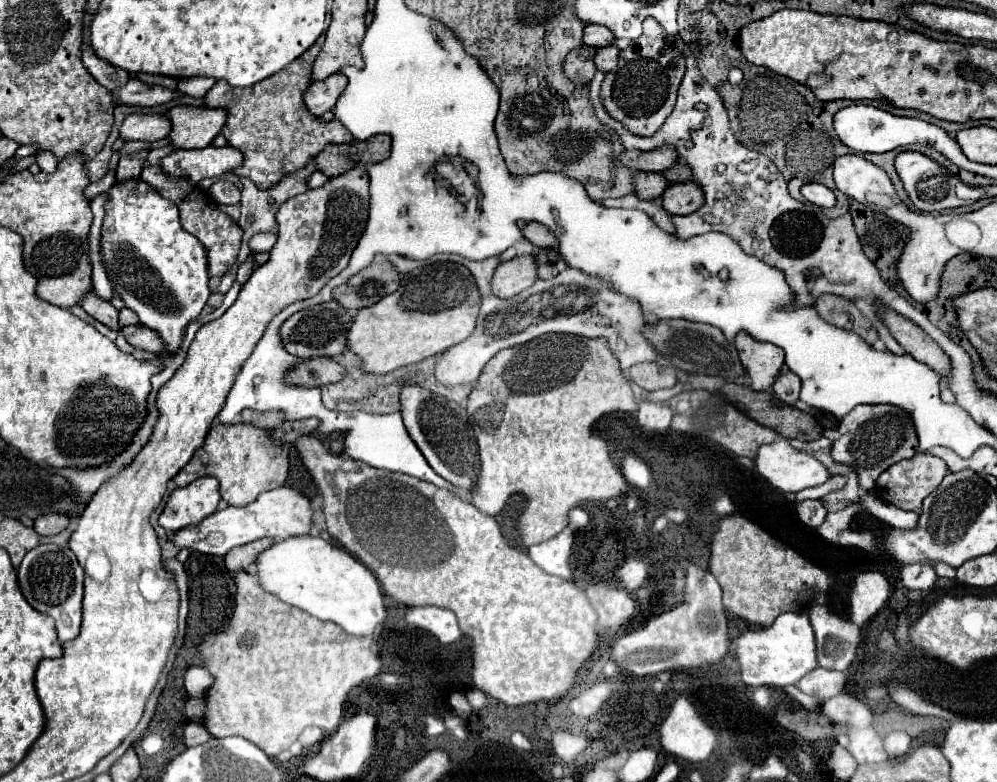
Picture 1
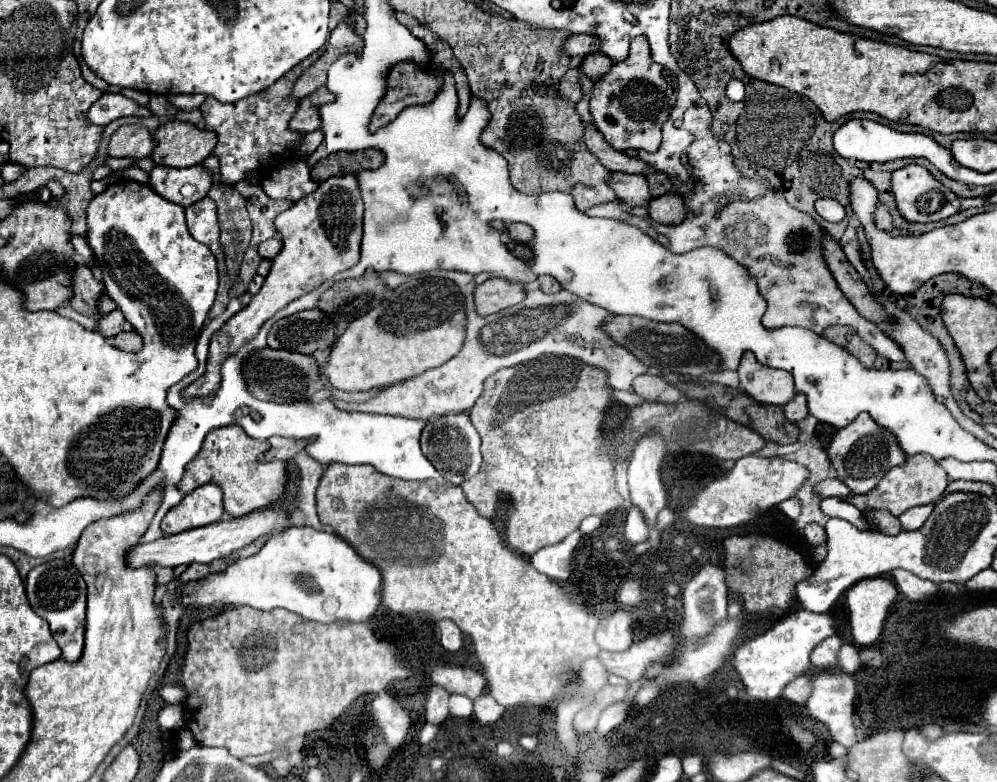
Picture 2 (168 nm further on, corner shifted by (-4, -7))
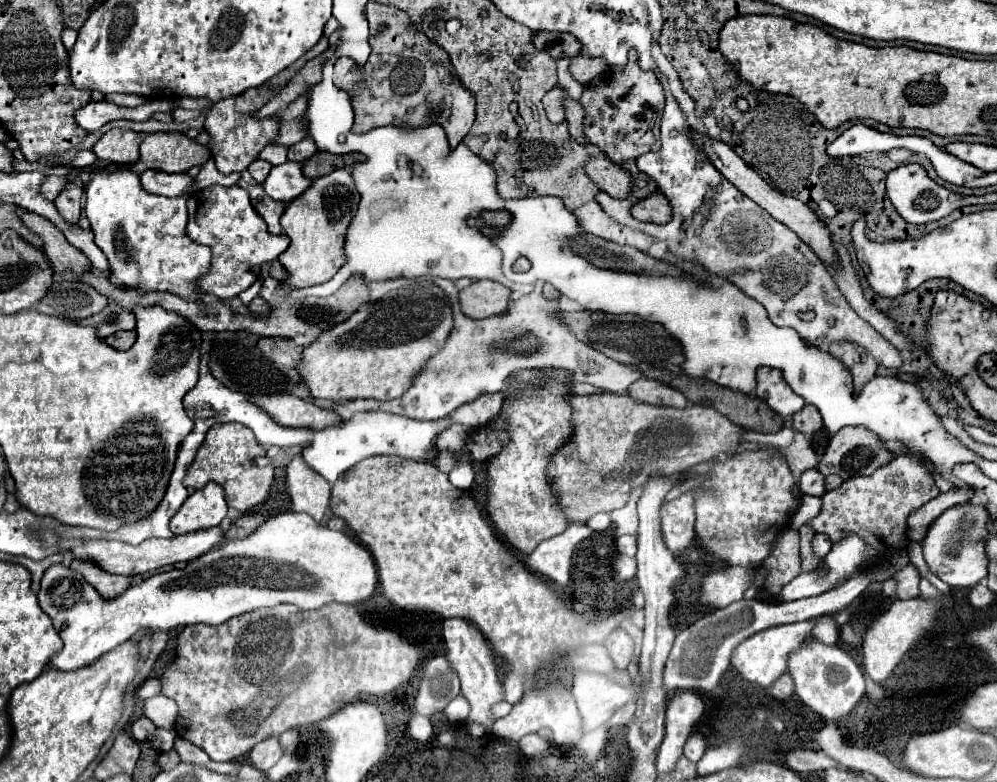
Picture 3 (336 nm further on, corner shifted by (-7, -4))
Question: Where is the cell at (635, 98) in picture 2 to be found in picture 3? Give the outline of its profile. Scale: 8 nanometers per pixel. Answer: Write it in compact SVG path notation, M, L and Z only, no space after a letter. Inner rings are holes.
M629 49L629 63L625 67L611 67L609 71L605 71L603 75L595 77L583 91L581 95L581 105L585 107L585 123L583 123L583 131L585 137L589 139L591 145L599 147L613 163L619 163L623 159L637 159L641 153L645 151L657 151L661 141L659 141L659 121L663 115L663 107L665 107L665 95L663 95L663 85L659 81L659 77L653 71L643 71L637 65L637 51ZM647 129L653 129L655 133L655 143L653 145L637 145L637 139L643 137L643 133Z

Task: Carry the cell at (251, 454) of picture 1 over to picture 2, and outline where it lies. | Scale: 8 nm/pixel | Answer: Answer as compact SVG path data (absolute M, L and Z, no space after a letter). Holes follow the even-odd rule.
M240 426L216 428L208 432L200 452L188 462L184 476L178 484L178 490L182 494L190 494L198 486L216 484L224 492L224 510L230 516L244 516L254 510L266 508L282 496L284 484L286 484L284 462L280 460L260 462L258 456L262 456L268 448L270 448L268 442L250 438L244 430L240 430Z

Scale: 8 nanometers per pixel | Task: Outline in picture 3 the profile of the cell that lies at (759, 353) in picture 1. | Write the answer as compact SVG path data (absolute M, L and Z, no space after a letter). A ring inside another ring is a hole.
M771 367L757 369L757 397L767 401L767 405L781 417L791 417L805 405L805 401L787 385L787 381L783 381L783 373Z

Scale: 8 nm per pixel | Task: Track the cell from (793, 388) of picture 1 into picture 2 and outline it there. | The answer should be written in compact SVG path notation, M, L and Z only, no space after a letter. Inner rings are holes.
M796 394L794 400L790 400L782 410L784 410L784 414L786 414L786 418L788 418L790 422L794 422L794 424L802 422L802 420L808 416L806 396L804 396L804 394Z

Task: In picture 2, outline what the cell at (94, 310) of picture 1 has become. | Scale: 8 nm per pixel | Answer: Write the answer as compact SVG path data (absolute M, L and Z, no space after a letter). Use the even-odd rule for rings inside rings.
M84 264L76 266L72 274L70 306L80 314L94 316L96 312L92 312L92 304L96 304L96 296L100 296L100 292L104 292L104 282L94 274L94 270Z

